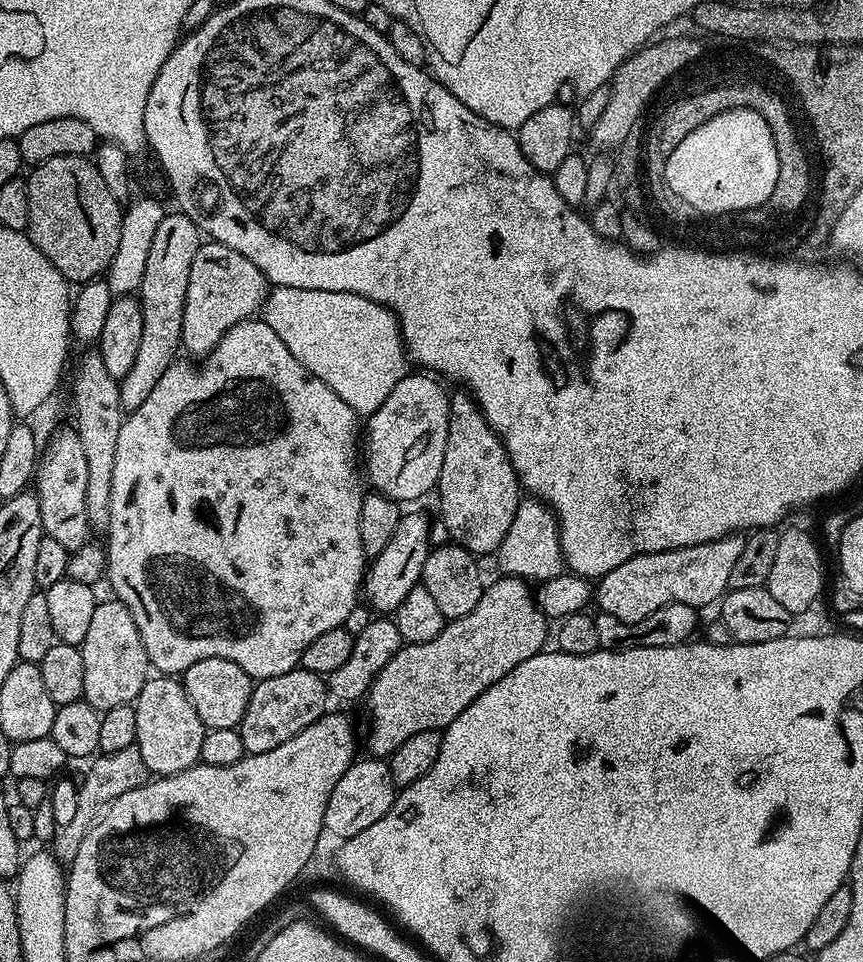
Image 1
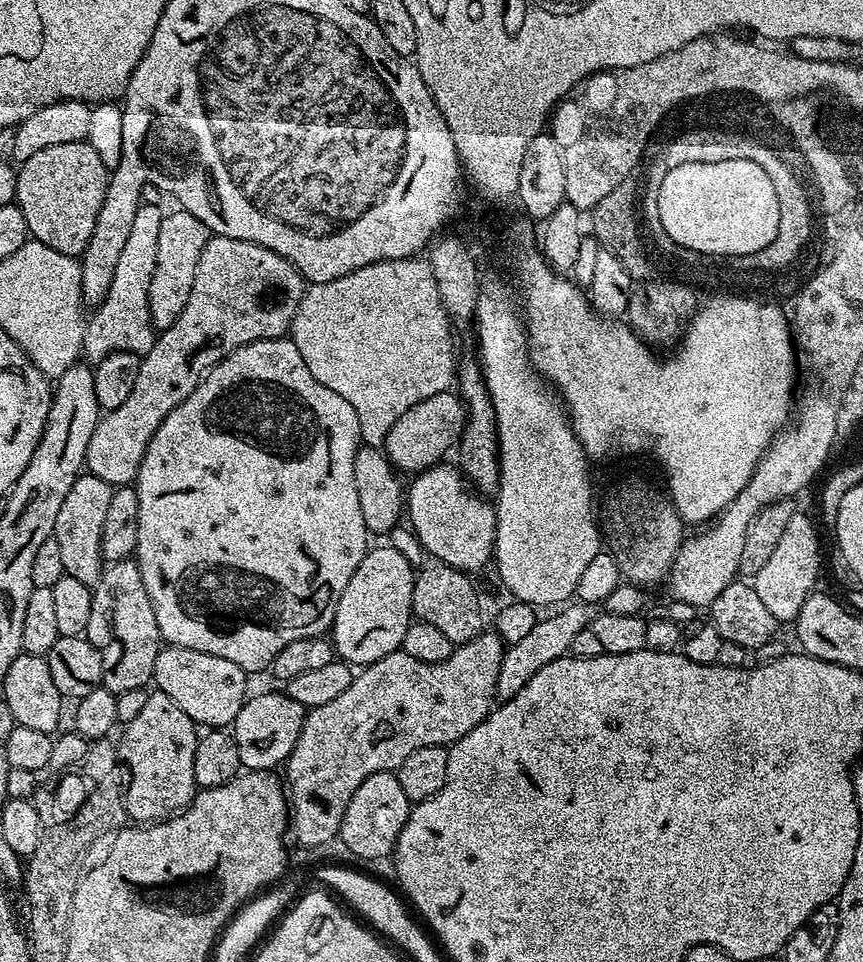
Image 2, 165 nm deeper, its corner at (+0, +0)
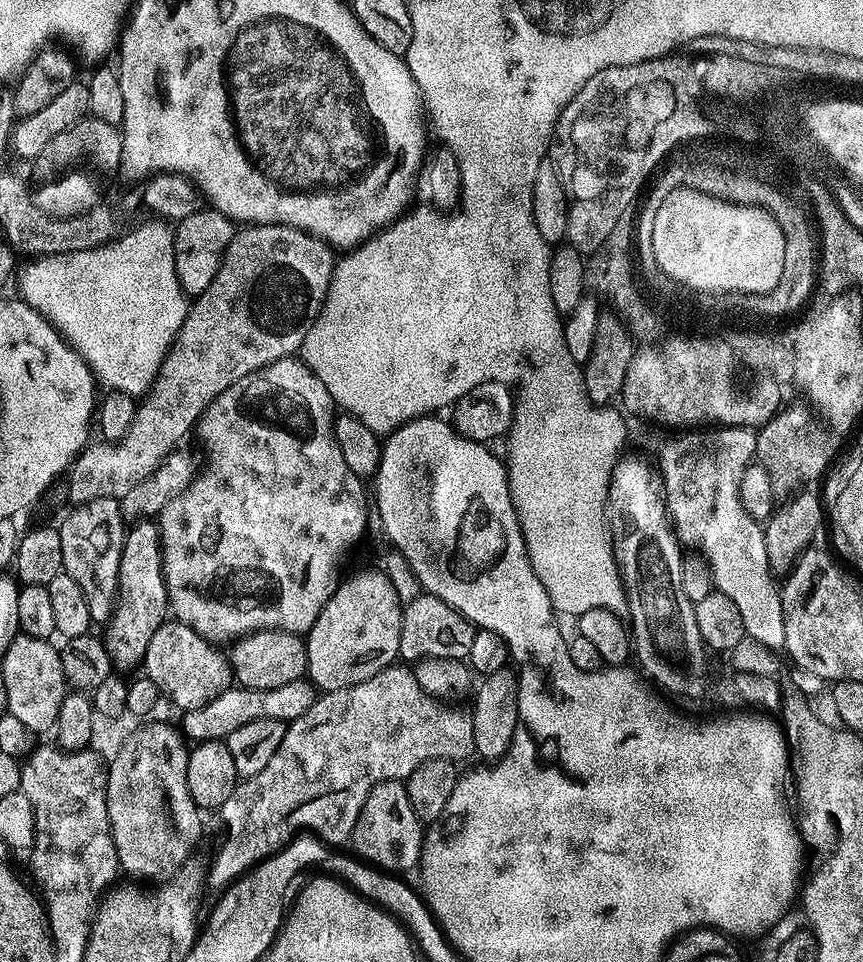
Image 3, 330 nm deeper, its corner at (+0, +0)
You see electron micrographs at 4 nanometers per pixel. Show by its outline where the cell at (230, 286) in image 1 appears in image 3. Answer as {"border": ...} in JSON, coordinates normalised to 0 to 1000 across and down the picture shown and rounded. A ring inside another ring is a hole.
{"border":[[[330,233],[279,236],[270,245],[257,277],[243,297],[239,297],[239,301],[234,301],[234,306],[221,313],[218,330],[213,332],[195,372],[166,417],[168,420],[163,419],[159,423],[158,433],[146,455],[133,464],[125,459],[108,460],[88,475],[79,488],[76,500],[81,525],[109,522],[119,516],[139,521],[154,505],[165,501],[165,497],[174,497],[187,480],[212,463],[209,460],[213,452],[228,444],[238,426],[244,422],[248,414],[253,414],[253,410],[257,410],[257,405],[271,401],[276,393],[285,393],[285,389],[294,389],[294,385],[313,380],[313,376],[342,371],[352,358],[359,339],[364,339],[373,322],[389,271],[384,254],[360,245],[350,237]]]}

